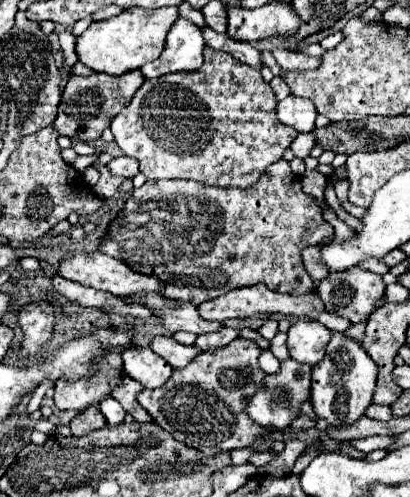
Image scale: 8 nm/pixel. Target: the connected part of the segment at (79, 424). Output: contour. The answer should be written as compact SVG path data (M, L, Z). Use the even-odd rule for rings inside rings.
M88 407L86 411L82 411L82 413L78 413L74 419L72 419L72 423L70 423L70 429L72 429L72 435L88 435L90 431L94 431L94 429L100 429L100 427L104 427L106 425L106 419L104 419L104 415L100 413L100 409L98 407Z

